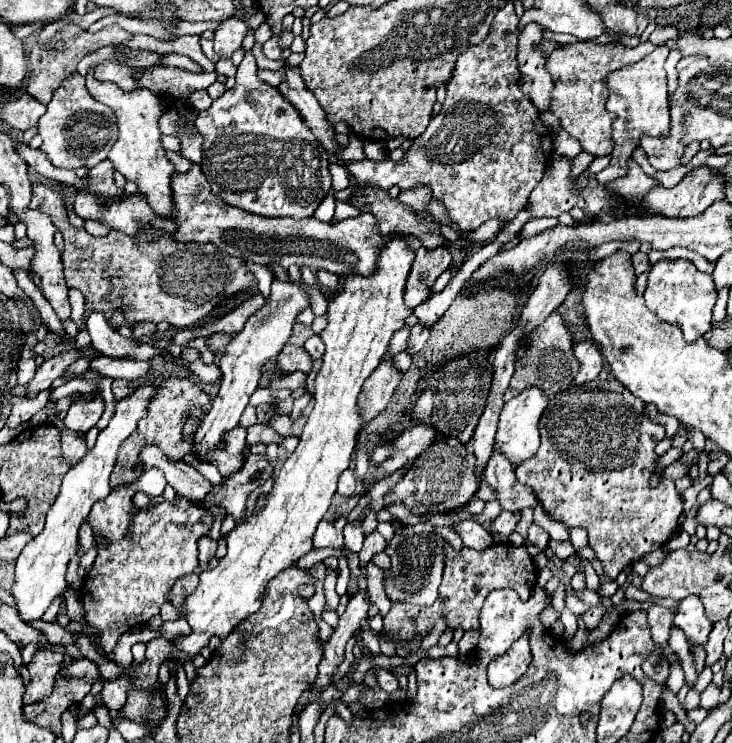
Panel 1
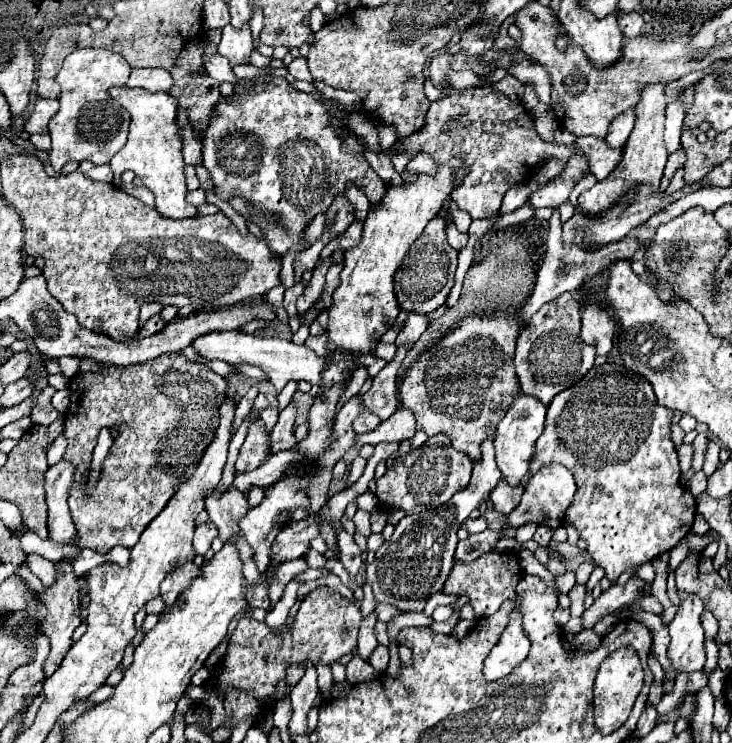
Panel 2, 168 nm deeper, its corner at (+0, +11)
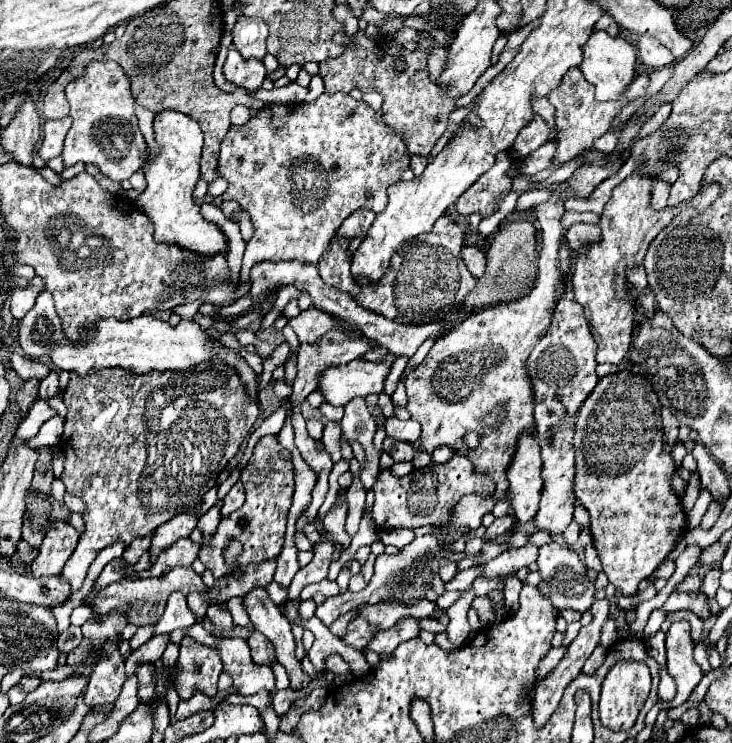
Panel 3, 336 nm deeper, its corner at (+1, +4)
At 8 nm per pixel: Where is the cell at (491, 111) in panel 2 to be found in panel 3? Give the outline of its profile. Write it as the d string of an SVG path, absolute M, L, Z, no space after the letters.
M503 151L501 157L495 159L495 165L487 171L487 175L481 175L481 179L459 197L455 205L457 211L465 217L477 213L481 219L493 215L497 211L499 197L511 191L513 179L507 175L511 165L513 165L511 153Z

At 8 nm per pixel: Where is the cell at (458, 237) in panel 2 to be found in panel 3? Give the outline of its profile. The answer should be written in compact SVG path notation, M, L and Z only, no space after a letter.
M465 245L465 247L463 247L463 261L465 261L467 269L469 269L475 277L479 277L479 275L485 271L485 253L483 253L481 249L477 249L477 247Z

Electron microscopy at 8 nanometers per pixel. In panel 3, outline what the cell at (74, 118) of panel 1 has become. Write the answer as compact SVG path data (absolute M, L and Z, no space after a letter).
M91 61L81 77L75 77L67 83L65 97L71 105L69 117L73 119L73 125L67 133L61 153L65 167L71 167L79 161L93 163L113 181L125 181L139 169L139 163L143 163L145 139L137 125L133 111L135 99L129 87L131 79L115 61Z

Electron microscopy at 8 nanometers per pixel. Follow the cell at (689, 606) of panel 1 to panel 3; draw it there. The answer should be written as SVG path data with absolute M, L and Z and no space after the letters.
M689 621L673 623L667 631L667 669L677 683L677 695L671 705L679 707L703 677L701 667L693 659L693 639Z

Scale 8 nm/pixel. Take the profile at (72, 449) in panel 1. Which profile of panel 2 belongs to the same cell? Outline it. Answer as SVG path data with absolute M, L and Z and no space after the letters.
M60 460L46 472L46 504L48 504L48 538L56 544L72 544L76 528L68 510L68 488L74 478L74 466Z

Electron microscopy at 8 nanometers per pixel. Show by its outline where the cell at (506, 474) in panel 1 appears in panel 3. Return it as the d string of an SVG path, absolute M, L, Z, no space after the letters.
M503 515L503 517L497 517L495 521L493 521L493 525L489 525L487 527L487 533L485 533L485 537L495 537L495 535L501 535L501 533L505 533L505 531L509 531L511 527L513 527L513 517L511 515Z

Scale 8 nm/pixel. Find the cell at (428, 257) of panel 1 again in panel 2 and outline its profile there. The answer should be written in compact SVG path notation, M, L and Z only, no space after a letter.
M437 215L426 226L421 236L411 245L403 259L396 276L394 288L398 304L404 312L430 314L440 308L454 286L454 274L458 266L458 252L452 248L446 239L446 219Z

